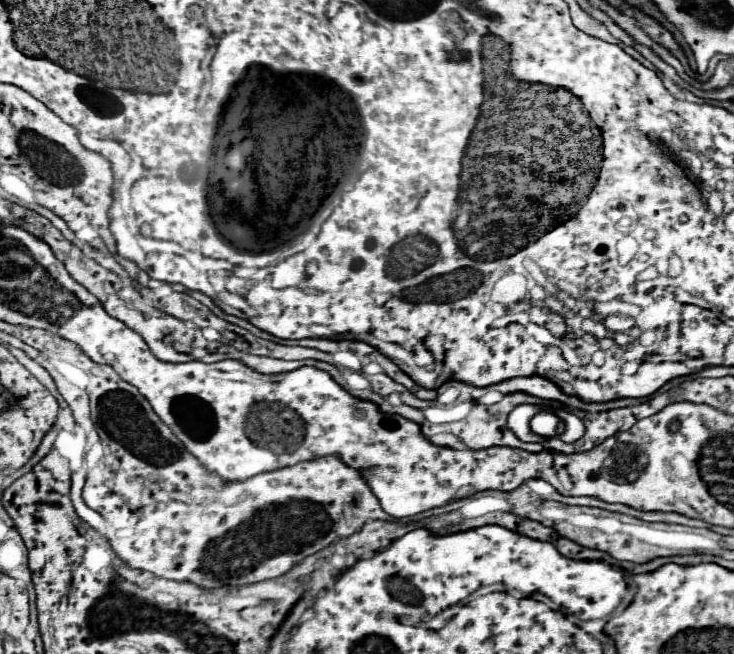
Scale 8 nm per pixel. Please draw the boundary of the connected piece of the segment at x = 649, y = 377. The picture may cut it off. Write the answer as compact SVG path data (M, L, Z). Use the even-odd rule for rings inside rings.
M644 362L634 376L622 376L618 394L612 394L612 400L650 396L660 386L664 386L668 380L672 380L676 376L686 376L686 374L688 374L688 368L684 364L672 364L672 362L648 364L648 362Z

